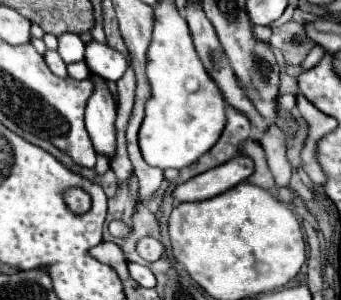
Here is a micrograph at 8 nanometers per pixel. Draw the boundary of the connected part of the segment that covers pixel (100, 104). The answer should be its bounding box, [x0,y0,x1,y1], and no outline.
[85,74,117,162]

